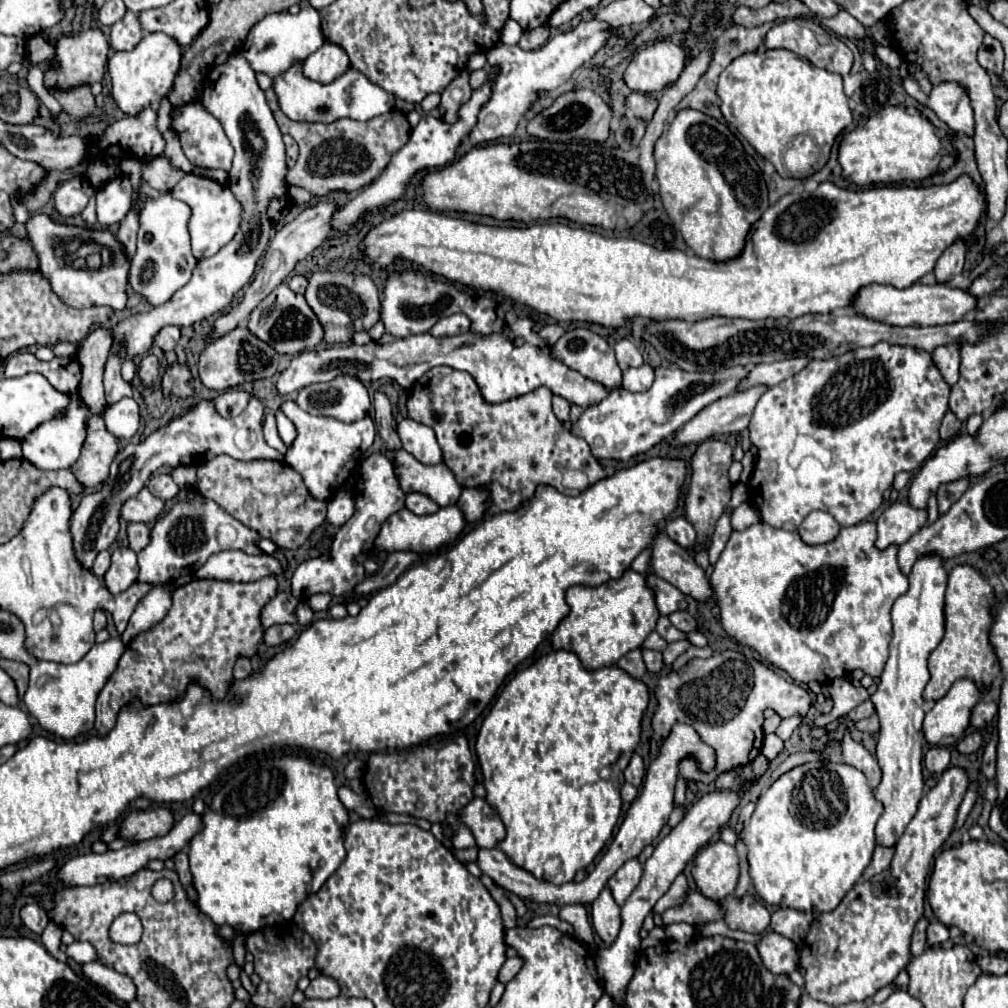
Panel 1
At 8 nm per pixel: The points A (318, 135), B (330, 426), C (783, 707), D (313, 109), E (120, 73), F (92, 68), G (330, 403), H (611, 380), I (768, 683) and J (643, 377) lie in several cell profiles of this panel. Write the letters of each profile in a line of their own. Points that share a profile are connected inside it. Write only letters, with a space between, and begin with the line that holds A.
A
B
C I
D
E
F
G
H
J

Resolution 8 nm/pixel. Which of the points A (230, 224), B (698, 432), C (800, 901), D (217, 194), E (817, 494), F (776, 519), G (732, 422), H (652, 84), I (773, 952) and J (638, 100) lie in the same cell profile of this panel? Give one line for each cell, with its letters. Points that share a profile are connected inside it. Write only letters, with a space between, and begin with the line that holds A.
A D
B G
C
E F
H
I
J

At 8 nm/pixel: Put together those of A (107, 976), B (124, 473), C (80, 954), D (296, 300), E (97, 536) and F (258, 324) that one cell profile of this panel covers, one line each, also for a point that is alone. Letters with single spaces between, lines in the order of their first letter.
A
B E
C
D F

